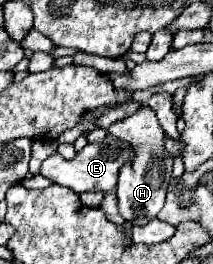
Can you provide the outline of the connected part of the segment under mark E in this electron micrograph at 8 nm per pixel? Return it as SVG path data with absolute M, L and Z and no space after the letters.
M105 136L105 140L99 142L99 144L87 144L83 150L79 150L75 154L73 160L65 160L61 154L55 152L47 160L43 160L39 174L49 178L53 184L73 188L77 194L89 192L89 190L111 192L111 190L115 190L119 168L125 164L125 160L131 160L131 156L133 156L131 152L133 152L131 146L127 146L125 142L121 142L113 136Z

